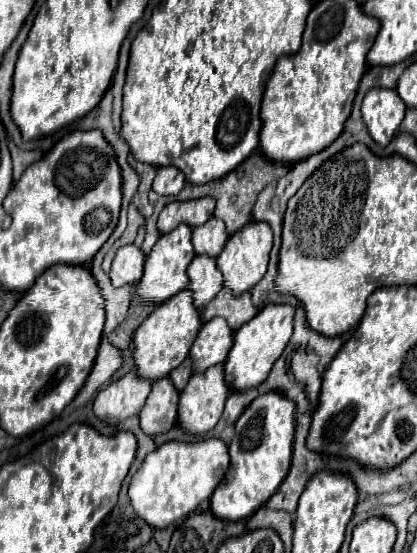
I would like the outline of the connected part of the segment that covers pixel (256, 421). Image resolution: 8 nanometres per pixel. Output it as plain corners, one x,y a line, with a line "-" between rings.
268,392
258,396
234,424
234,438
228,446
230,468
214,496
210,498
210,510
222,520
244,520
252,516
266,500
278,490
290,470
292,444
294,444
294,410
296,404
280,392

